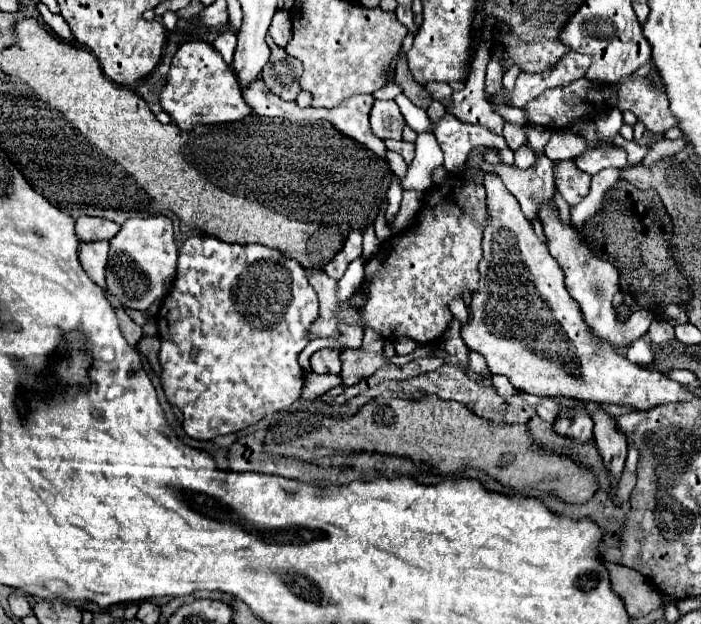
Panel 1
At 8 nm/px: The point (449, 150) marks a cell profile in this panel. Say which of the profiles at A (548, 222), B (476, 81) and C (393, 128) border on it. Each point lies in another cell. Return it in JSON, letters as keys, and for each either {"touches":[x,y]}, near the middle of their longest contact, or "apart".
{"A":"apart","B":{"touches":[473,124]},"C":"apart"}

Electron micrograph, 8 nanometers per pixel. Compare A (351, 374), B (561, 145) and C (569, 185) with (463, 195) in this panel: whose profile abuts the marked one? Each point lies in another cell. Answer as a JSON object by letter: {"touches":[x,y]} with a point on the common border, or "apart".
{"A":{"touches":[380,334]},"B":"apart","C":"apart"}

